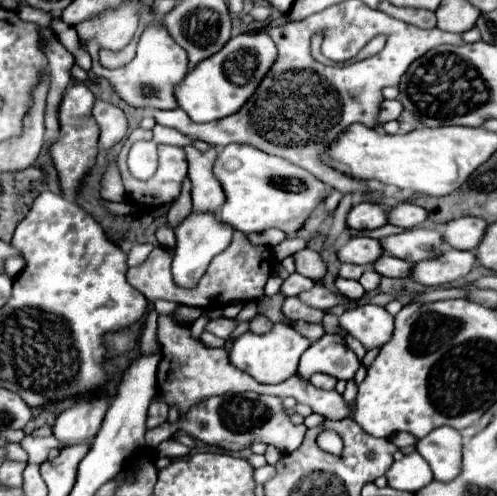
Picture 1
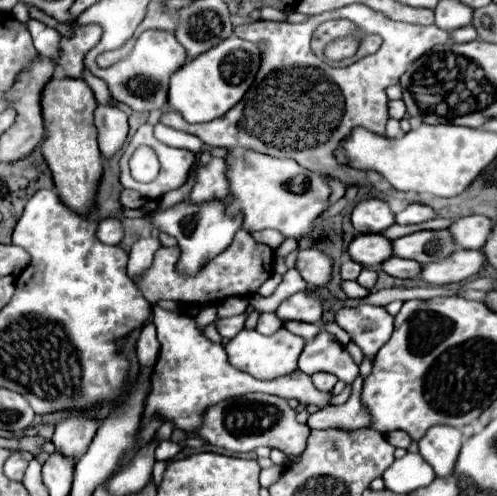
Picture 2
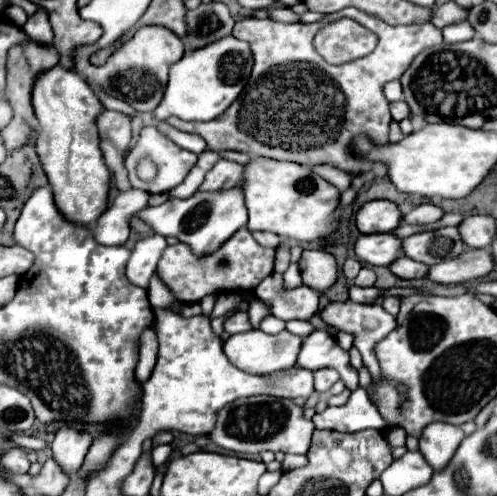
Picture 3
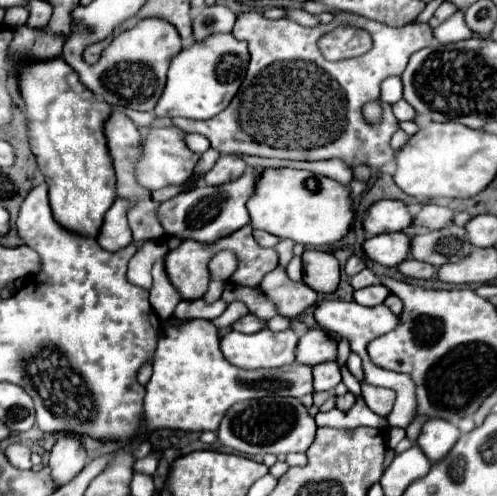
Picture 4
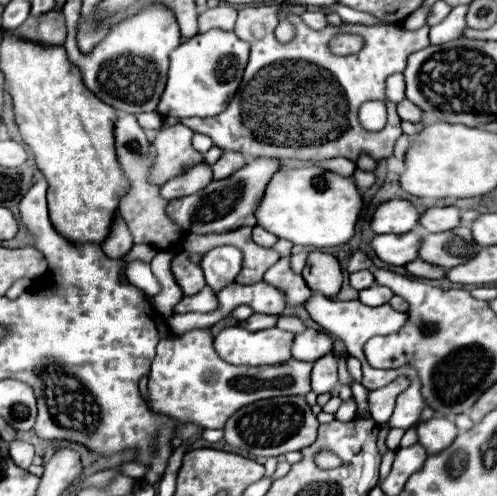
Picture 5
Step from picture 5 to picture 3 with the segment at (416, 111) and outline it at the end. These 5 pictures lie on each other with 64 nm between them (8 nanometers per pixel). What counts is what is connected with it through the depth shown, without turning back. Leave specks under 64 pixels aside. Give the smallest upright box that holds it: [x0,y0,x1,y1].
[390,100,410,122]

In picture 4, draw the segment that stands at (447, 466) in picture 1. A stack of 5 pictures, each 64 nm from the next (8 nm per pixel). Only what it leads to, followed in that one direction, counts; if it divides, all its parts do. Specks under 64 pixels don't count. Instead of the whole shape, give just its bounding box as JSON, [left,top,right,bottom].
[418,418,460,462]

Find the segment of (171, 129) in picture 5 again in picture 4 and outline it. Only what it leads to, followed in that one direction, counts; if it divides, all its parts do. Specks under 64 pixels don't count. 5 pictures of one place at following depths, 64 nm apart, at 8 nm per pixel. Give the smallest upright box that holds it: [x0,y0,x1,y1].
[138,126,200,190]

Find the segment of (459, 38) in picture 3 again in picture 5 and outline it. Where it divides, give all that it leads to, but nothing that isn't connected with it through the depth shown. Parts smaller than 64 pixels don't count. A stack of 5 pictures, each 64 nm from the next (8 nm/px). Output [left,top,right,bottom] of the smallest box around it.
[430,6,468,44]

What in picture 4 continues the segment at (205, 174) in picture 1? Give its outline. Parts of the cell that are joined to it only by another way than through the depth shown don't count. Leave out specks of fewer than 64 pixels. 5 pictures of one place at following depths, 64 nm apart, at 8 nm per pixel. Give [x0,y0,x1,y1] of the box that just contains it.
[204,154,248,184]

